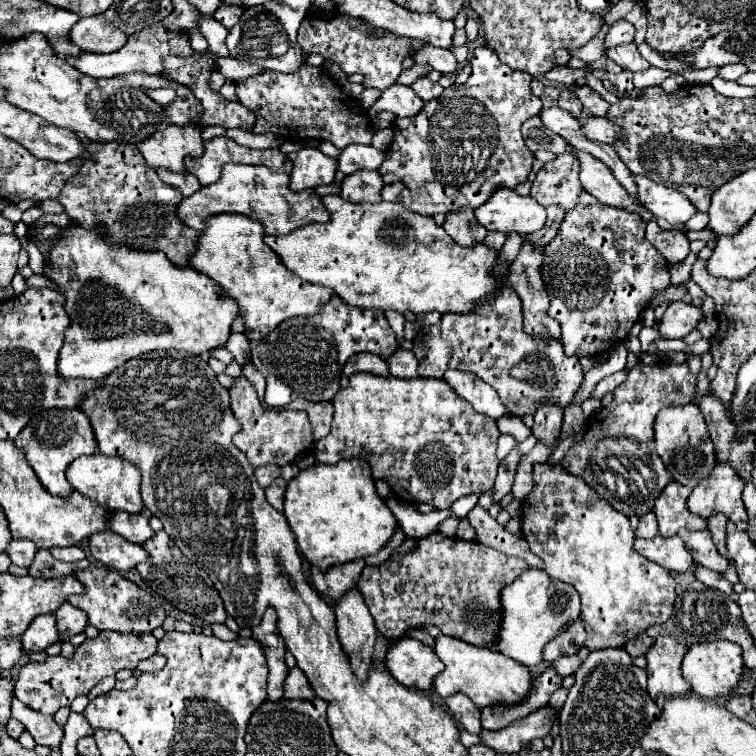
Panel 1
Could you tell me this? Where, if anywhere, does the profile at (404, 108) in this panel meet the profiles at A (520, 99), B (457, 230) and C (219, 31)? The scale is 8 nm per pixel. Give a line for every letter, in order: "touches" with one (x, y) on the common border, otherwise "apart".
A: touches (412, 116)
B: apart
C: apart

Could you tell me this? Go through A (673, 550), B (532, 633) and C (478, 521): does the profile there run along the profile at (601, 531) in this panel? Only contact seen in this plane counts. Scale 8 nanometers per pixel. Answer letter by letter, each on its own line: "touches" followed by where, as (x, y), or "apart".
A: touches (651, 561)
B: touches (566, 583)
C: touches (532, 551)

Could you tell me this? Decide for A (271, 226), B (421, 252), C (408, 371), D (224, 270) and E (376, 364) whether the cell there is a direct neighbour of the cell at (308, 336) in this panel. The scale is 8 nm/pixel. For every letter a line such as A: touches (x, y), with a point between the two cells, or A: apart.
A: apart
B: touches (356, 307)
C: touches (392, 352)
D: touches (293, 317)
E: touches (361, 352)

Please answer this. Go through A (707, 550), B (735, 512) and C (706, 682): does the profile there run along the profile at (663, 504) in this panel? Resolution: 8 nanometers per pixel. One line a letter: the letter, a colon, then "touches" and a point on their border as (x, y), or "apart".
A: touches (691, 529)
B: touches (690, 510)
C: apart

